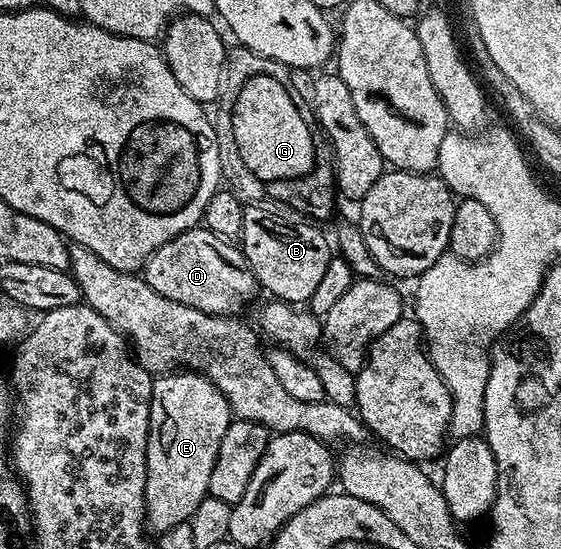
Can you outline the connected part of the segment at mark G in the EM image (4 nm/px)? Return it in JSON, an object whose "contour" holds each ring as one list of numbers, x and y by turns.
{"contour":[[257,75,251,77,242,88,239,89,238,101,234,106,231,114,231,122,233,121,233,143,237,146,236,158,240,162,240,166,246,171,249,170,251,174,257,179,262,179,262,184,267,185,273,180,288,179,290,175,297,175,297,171,305,171,305,167,309,167,309,130,307,130,306,116,301,116,298,100,295,98,294,92,288,86,280,84,273,75]]}

